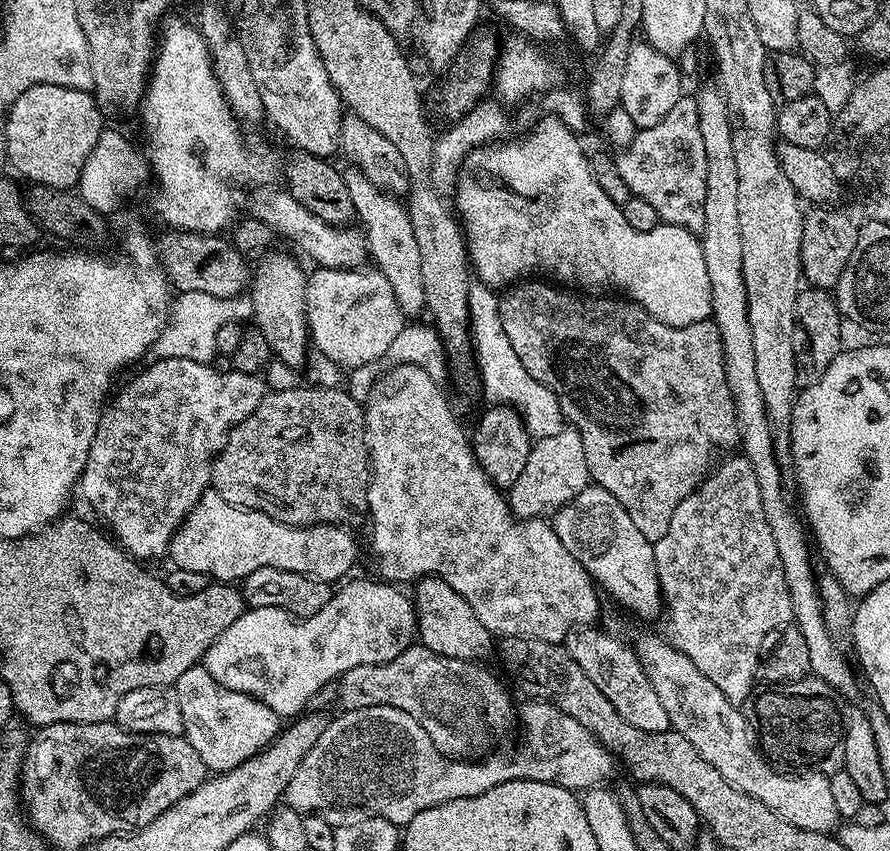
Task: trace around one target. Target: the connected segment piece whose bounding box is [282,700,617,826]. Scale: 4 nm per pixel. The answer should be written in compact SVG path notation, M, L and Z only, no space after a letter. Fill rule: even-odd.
M528 700L521 708L519 705L518 716L519 712L524 719L524 741L509 752L480 760L444 756L432 745L426 730L422 730L422 726L418 726L418 722L414 722L414 718L410 718L410 714L401 708L375 704L341 711L341 716L334 717L329 724L327 721L321 727L318 742L310 746L310 754L302 758L302 766L294 770L294 778L290 778L290 786L286 786L283 794L283 803L295 812L320 816L333 826L339 825L342 818L349 814L359 813L356 812L359 808L364 816L377 816L389 820L391 824L406 826L415 816L422 814L422 810L430 810L458 798L486 794L486 790L505 784L507 780L537 780L573 790L587 790L608 782L617 761L607 748L592 737L590 730L582 726L582 722L574 722L570 714L547 704L545 700Z

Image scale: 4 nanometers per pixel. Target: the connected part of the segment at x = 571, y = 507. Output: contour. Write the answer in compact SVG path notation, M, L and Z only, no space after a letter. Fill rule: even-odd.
M595 486L582 489L570 503L563 504L554 513L554 527L558 538L562 538L562 546L574 554L593 581L605 593L608 591L622 607L629 608L644 620L661 615L662 593L656 573L653 541L642 538L642 534L634 530L630 514L626 514L610 490Z

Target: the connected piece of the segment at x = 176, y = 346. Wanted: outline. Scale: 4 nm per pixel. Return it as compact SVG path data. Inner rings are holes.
M182 292L171 301L168 323L156 339L154 352L159 359L178 358L193 360L205 366L211 365L216 356L218 330L227 324L252 320L252 297L248 294L216 298L214 294L202 292ZM246 320L246 321L244 321Z

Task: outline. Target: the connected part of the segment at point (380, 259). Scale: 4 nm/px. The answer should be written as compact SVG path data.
M352 166L349 169L344 172L344 181L354 202L355 219L358 224L360 220L359 227L366 233L367 255L376 263L373 265L384 275L386 282L390 282L390 290L394 290L394 298L405 317L419 317L416 315L423 313L426 308L422 286L422 257L407 207L391 192L383 192L374 186L374 182L362 175L359 168Z

